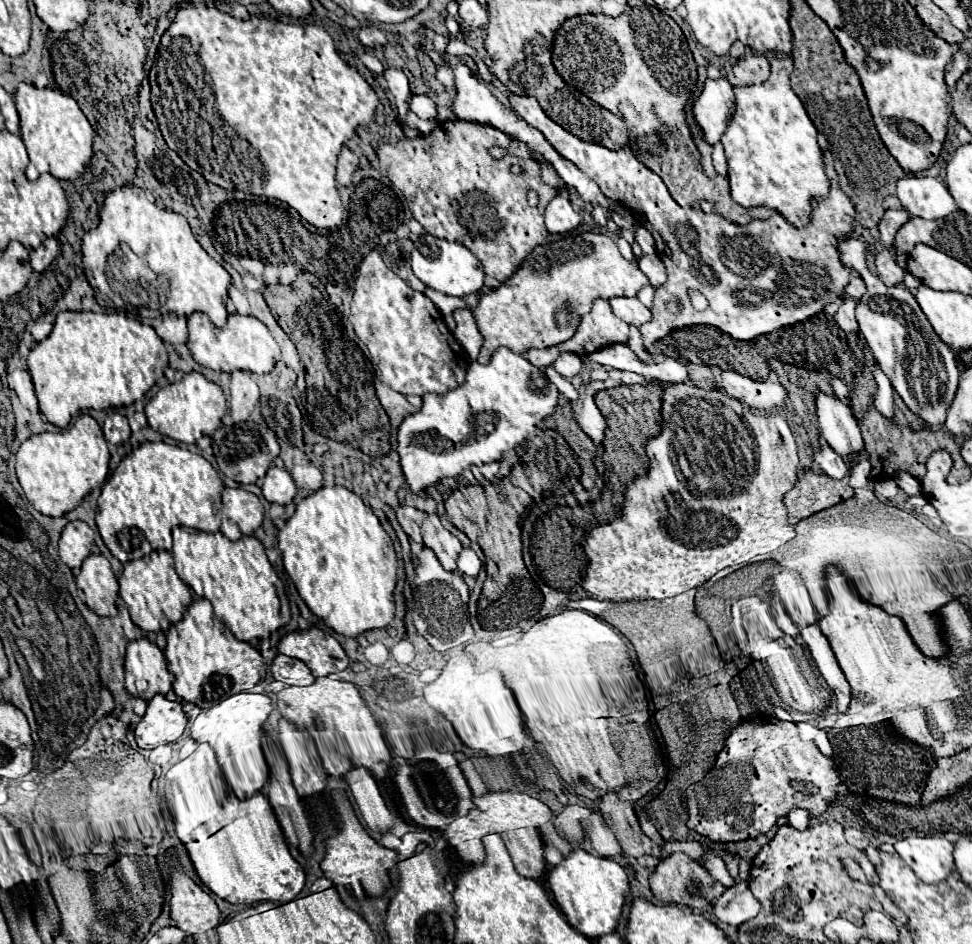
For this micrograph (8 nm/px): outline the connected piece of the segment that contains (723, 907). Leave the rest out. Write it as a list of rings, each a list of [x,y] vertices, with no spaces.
[[[742,880],[724,890],[724,894],[714,904],[714,914],[732,926],[740,926],[752,920],[760,912],[760,902],[748,888],[748,882]]]

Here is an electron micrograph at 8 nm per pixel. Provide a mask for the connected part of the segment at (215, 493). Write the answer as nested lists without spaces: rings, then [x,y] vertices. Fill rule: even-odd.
[[[144,442],[134,452],[122,458],[118,468],[102,486],[98,496],[96,524],[98,532],[116,556],[116,540],[130,558],[120,558],[122,562],[142,558],[150,550],[170,550],[172,548],[172,528],[178,524],[218,532],[222,502],[220,494],[224,482],[212,464],[186,448],[166,442]]]

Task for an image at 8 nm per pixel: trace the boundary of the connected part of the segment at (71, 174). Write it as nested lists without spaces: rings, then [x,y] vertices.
[[[20,84],[16,88],[16,108],[20,114],[20,138],[26,144],[30,164],[26,168],[28,180],[36,180],[48,172],[60,180],[76,180],[84,174],[92,156],[94,128],[72,96],[50,88],[36,88]]]

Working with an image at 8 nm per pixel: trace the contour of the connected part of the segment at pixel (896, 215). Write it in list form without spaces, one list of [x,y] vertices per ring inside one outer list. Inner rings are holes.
[[[886,210],[878,230],[880,230],[880,240],[884,246],[892,246],[894,244],[894,234],[898,232],[898,228],[910,218],[910,214],[906,210]]]

